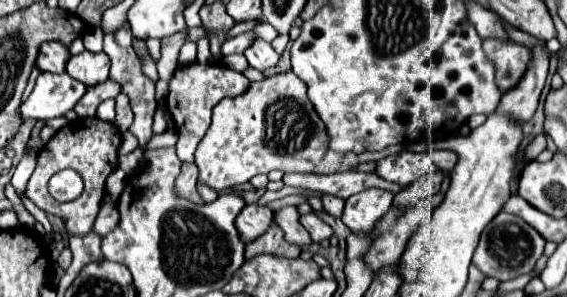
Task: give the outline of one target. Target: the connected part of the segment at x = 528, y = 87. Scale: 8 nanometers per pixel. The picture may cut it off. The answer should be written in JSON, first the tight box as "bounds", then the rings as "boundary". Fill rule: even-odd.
{"bounds":[497,44,551,122],"boundary":[[[543,44],[529,48],[529,52],[531,52],[531,60],[527,64],[523,78],[515,88],[503,94],[497,106],[497,110],[505,110],[505,114],[509,112],[515,118],[519,116],[523,122],[527,122],[537,110],[539,96],[545,86],[545,78],[549,70],[549,58],[551,58],[551,52]]]}

